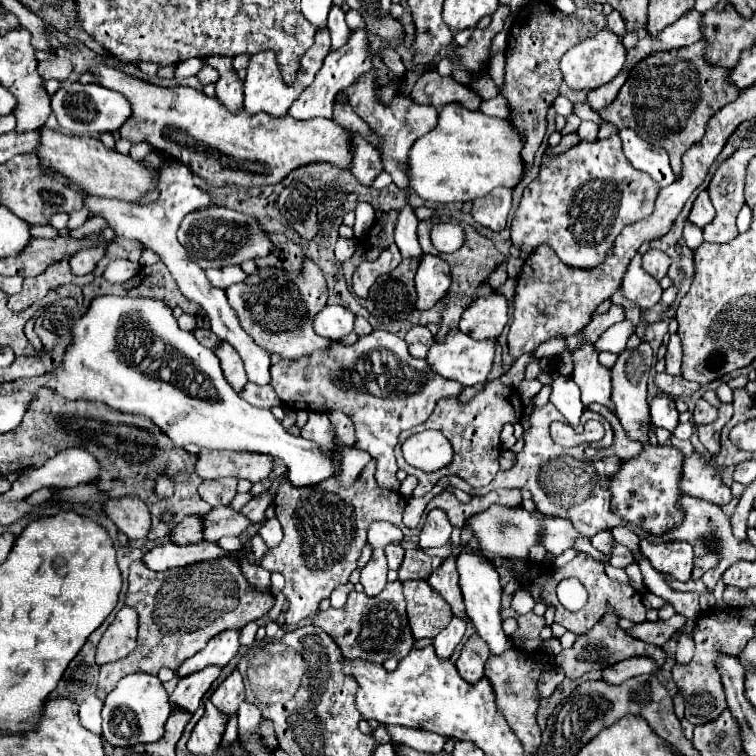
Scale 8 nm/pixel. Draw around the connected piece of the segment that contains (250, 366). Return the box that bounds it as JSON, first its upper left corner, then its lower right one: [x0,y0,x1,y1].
[83,162,271,384]

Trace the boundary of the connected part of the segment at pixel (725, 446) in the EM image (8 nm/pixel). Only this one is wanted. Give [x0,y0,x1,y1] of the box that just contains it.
[715,430,755,468]

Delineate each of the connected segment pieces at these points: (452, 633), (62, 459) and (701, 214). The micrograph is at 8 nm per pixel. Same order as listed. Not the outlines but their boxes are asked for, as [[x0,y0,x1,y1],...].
[[433,616,467,658],[5,448,101,500],[689,190,715,228]]

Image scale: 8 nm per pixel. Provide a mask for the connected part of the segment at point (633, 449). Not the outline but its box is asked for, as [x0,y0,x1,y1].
[587,418,641,460]

